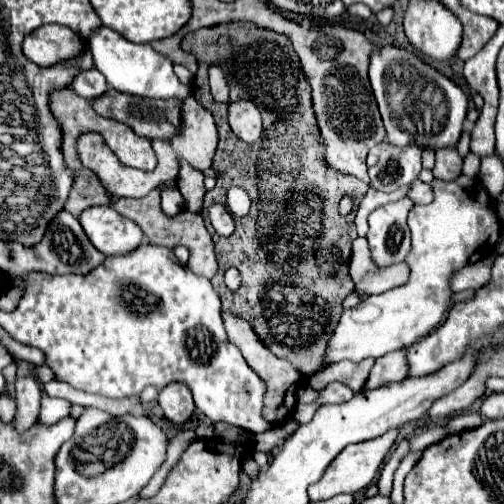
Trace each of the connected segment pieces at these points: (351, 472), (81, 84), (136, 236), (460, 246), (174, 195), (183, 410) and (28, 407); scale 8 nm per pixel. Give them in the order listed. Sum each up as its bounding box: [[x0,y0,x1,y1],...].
[[309,430,397,502],[71,68,107,100],[79,206,143,254],[321,176,501,370],[159,186,183,216],[159,382,193,422],[13,376,41,432]]

